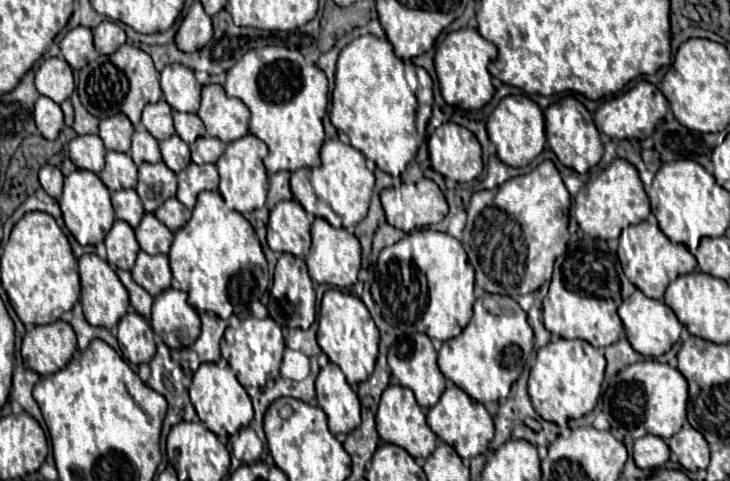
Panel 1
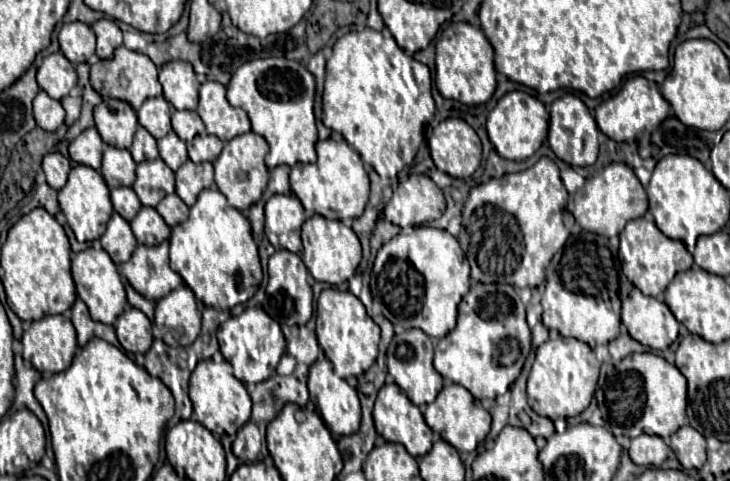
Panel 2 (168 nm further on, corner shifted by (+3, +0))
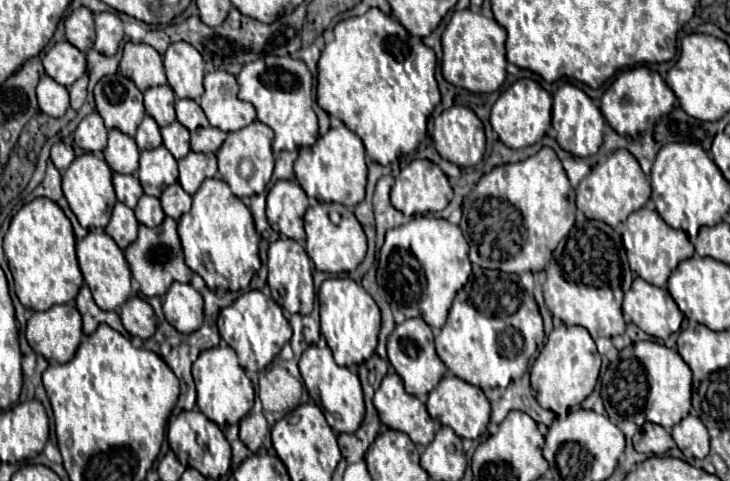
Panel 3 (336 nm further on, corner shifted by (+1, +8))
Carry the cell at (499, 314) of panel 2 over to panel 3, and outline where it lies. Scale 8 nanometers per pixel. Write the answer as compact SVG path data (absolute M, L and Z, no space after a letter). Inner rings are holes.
M481 270L471 276L471 282L463 286L463 290L455 296L455 302L449 310L449 318L441 328L441 334L435 338L437 356L445 362L445 366L467 384L473 384L481 390L487 388L507 388L509 382L519 380L525 370L529 358L537 352L537 346L543 340L543 320L537 302L529 296L529 292L521 286L517 274Z

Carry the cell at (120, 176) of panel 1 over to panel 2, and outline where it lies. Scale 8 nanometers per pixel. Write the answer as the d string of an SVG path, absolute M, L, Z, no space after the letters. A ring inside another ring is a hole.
M107 146L103 152L101 174L109 188L131 186L135 182L135 162L127 150Z

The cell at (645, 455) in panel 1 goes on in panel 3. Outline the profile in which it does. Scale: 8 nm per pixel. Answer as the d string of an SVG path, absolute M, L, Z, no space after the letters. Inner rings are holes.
M645 422L637 434L633 436L633 446L637 452L643 454L655 454L655 456L663 456L667 450L671 450L675 446L671 434L659 426L659 424L651 424Z

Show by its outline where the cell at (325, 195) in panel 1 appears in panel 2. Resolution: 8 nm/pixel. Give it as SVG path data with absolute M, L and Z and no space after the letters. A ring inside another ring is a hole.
M335 140L317 142L315 164L295 164L291 168L291 190L301 200L305 212L321 214L329 220L359 218L369 200L369 176L363 168L361 156L347 144Z

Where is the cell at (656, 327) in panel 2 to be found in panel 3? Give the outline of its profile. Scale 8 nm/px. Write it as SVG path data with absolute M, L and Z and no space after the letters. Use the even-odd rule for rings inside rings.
M643 278L633 280L631 290L625 294L623 312L643 332L661 340L677 332L683 320L683 314L671 294L665 288L647 284Z

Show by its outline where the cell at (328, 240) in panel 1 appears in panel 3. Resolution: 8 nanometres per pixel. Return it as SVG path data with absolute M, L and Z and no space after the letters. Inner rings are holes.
M321 202L317 206L311 206L305 212L305 232L307 232L307 254L315 262L317 270L331 272L331 274L343 274L353 272L365 258L367 252L367 236L355 218L355 214L343 206L343 204L327 204Z

